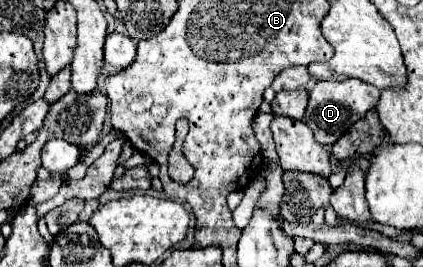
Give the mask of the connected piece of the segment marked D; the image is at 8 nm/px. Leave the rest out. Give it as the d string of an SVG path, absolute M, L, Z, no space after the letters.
M345 80L345 82L317 82L309 90L309 106L305 112L305 122L309 122L311 130L315 130L315 140L323 146L331 146L339 140L345 130L359 118L363 118L369 110L373 110L379 102L381 92L375 86L369 86L361 80Z

